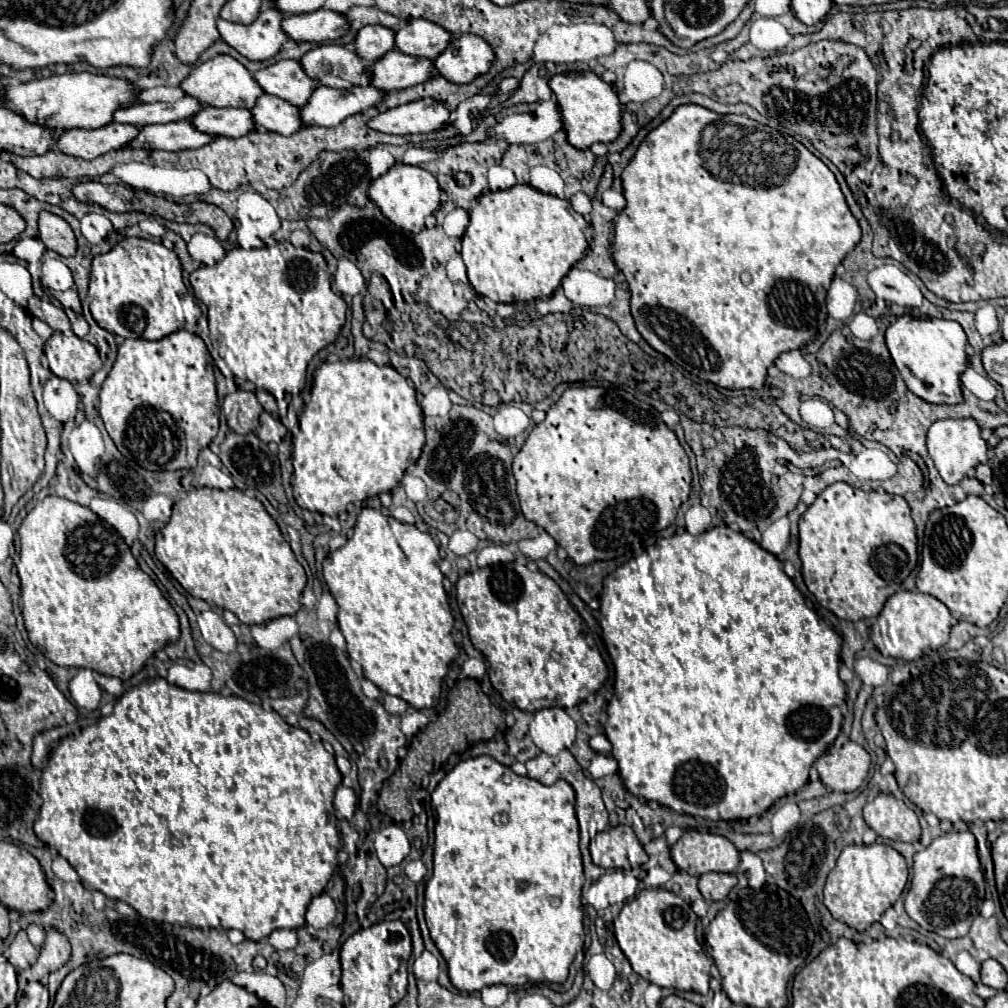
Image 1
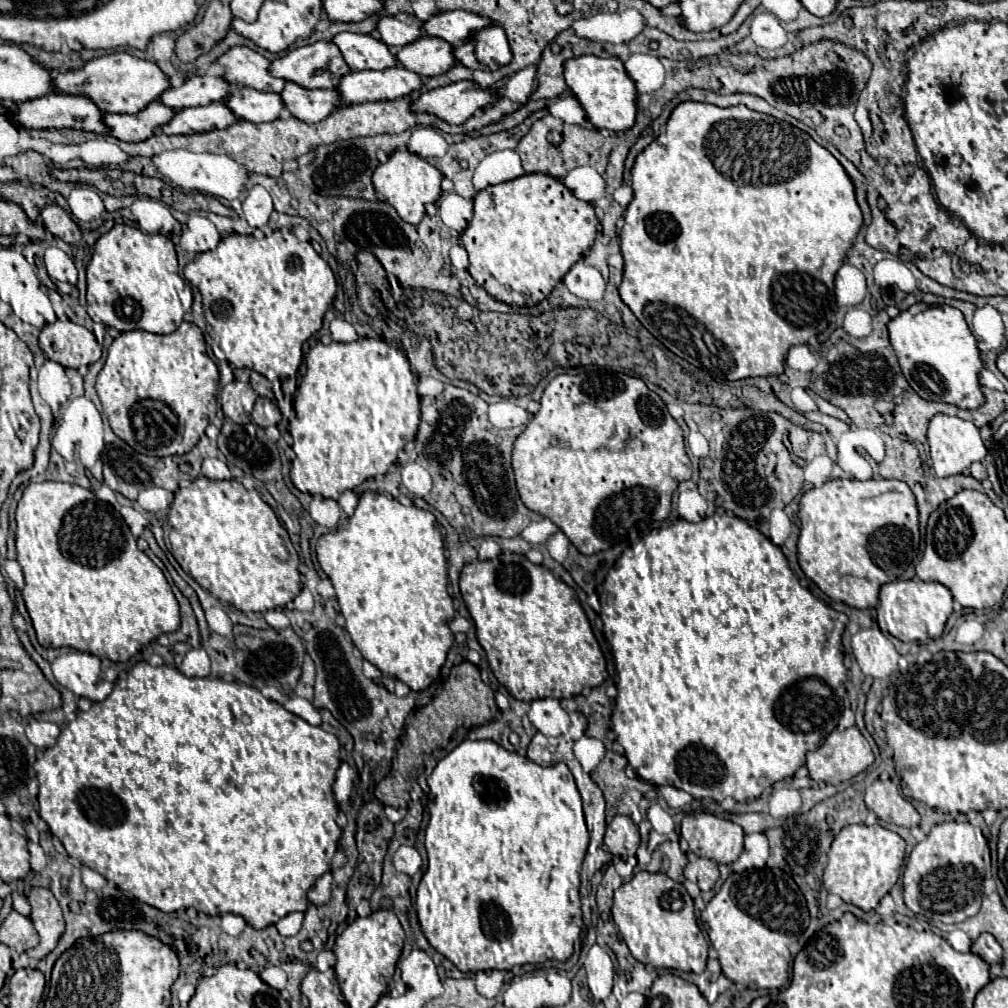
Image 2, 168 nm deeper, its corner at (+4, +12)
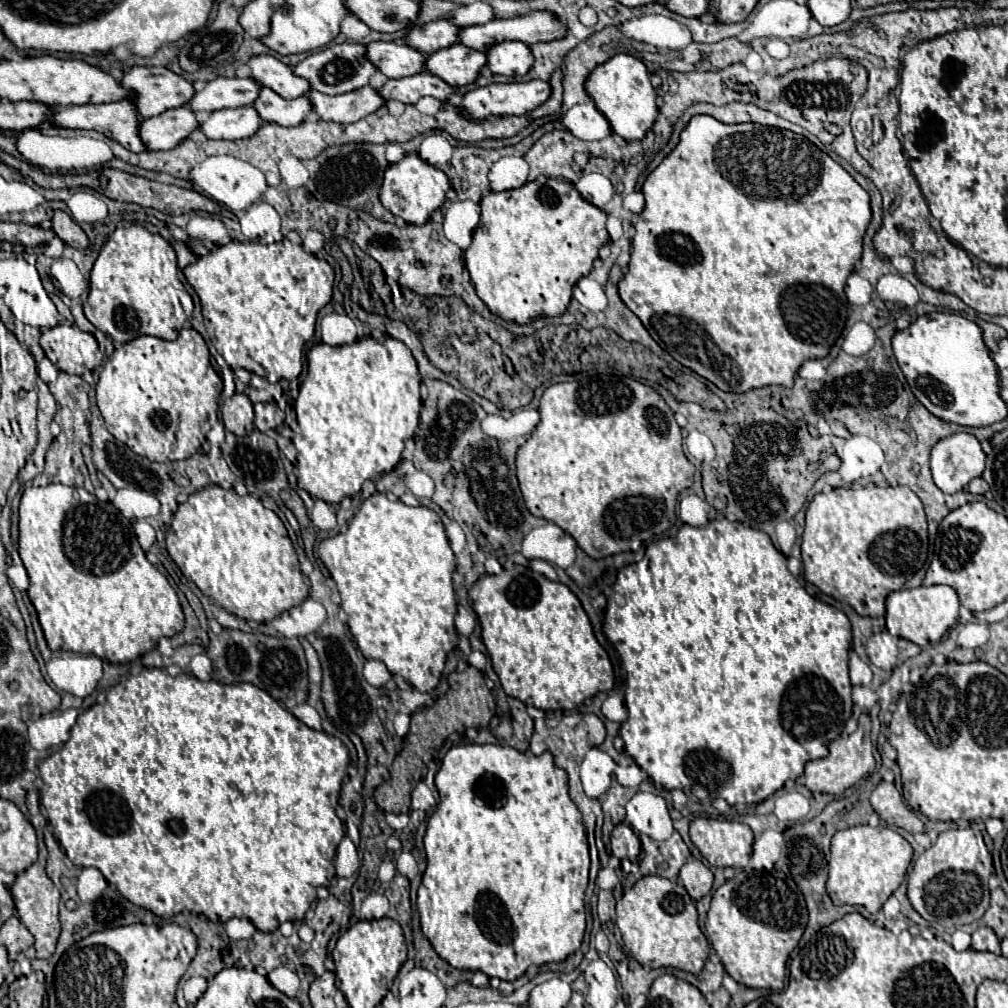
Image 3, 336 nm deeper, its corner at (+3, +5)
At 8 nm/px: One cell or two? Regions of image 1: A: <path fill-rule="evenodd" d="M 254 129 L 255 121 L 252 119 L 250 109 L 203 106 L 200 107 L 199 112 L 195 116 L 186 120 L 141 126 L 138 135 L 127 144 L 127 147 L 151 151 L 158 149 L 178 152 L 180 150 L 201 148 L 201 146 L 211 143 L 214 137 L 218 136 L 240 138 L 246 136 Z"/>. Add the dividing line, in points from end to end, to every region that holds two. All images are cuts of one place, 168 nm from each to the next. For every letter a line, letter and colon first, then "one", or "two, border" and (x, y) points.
A: two, border (189, 118), (192, 126), (214, 136)

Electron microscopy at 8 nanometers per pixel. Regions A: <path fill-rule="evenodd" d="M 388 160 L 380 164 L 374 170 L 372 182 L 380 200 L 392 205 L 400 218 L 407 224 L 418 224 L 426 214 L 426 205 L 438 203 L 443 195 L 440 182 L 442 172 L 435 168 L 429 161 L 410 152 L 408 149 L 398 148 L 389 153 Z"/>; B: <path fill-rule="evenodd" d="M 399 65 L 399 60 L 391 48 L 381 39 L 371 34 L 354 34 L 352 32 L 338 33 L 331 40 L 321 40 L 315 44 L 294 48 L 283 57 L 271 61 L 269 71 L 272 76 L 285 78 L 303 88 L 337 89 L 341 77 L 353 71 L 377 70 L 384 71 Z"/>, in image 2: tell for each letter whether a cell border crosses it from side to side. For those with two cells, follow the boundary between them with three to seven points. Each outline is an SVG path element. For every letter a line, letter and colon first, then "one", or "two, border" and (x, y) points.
A: one
B: two, border (333, 39), (332, 41), (338, 48), (341, 56), (353, 70)

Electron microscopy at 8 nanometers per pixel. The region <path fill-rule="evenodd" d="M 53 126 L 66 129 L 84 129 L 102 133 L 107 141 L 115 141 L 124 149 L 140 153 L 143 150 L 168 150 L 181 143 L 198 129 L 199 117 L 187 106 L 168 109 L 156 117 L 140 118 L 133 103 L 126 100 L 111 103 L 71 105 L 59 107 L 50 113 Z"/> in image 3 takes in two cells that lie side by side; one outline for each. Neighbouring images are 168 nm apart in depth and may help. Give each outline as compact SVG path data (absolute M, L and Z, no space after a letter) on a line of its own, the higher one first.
M126 100L112 101L111 103L71 105L59 107L50 113L53 126L66 129L84 129L102 133L107 141L115 141L124 149L140 153L146 150L138 135L140 116L134 109L133 103Z
M187 106L168 109L156 117L142 118L138 135L146 150L168 150L198 129L199 117Z

